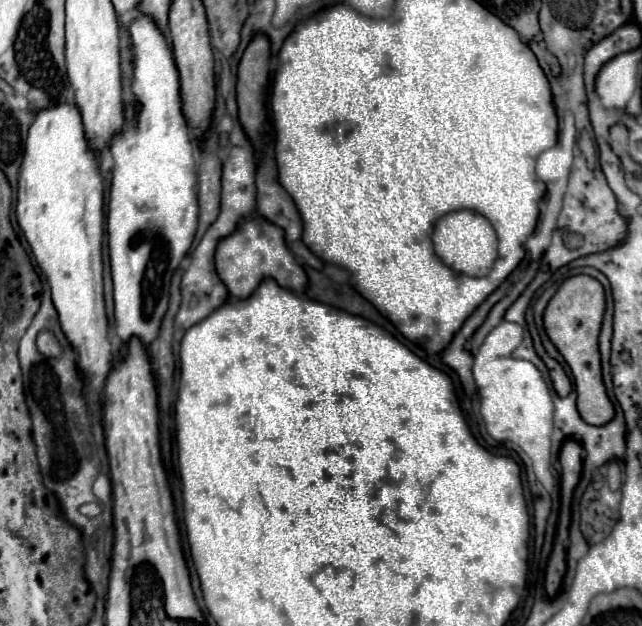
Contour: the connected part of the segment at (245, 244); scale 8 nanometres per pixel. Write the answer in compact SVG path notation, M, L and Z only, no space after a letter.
M255 215L251 221L237 227L235 233L221 239L215 253L215 265L221 281L227 285L229 293L237 299L249 297L263 277L275 279L283 289L291 291L305 291L307 289L307 275L303 267L295 261L293 253L287 249L283 239L283 229L269 223L267 219Z

